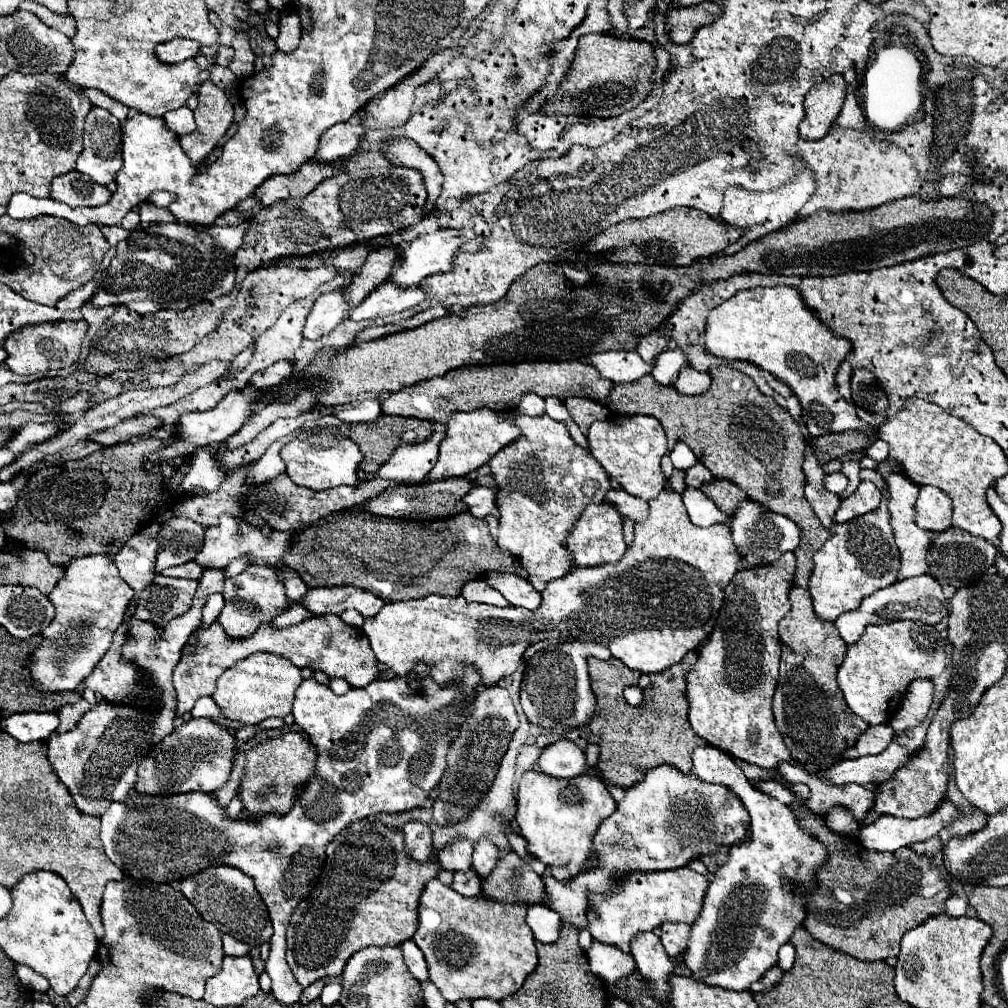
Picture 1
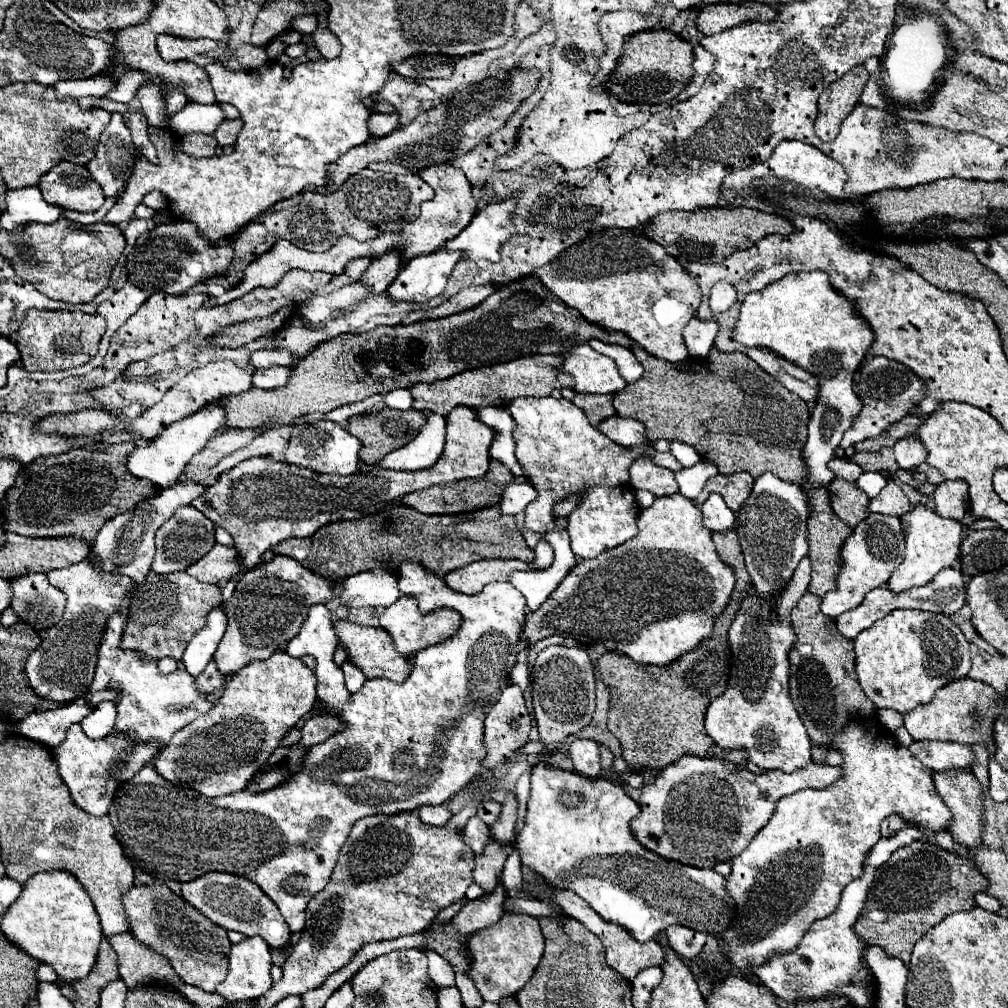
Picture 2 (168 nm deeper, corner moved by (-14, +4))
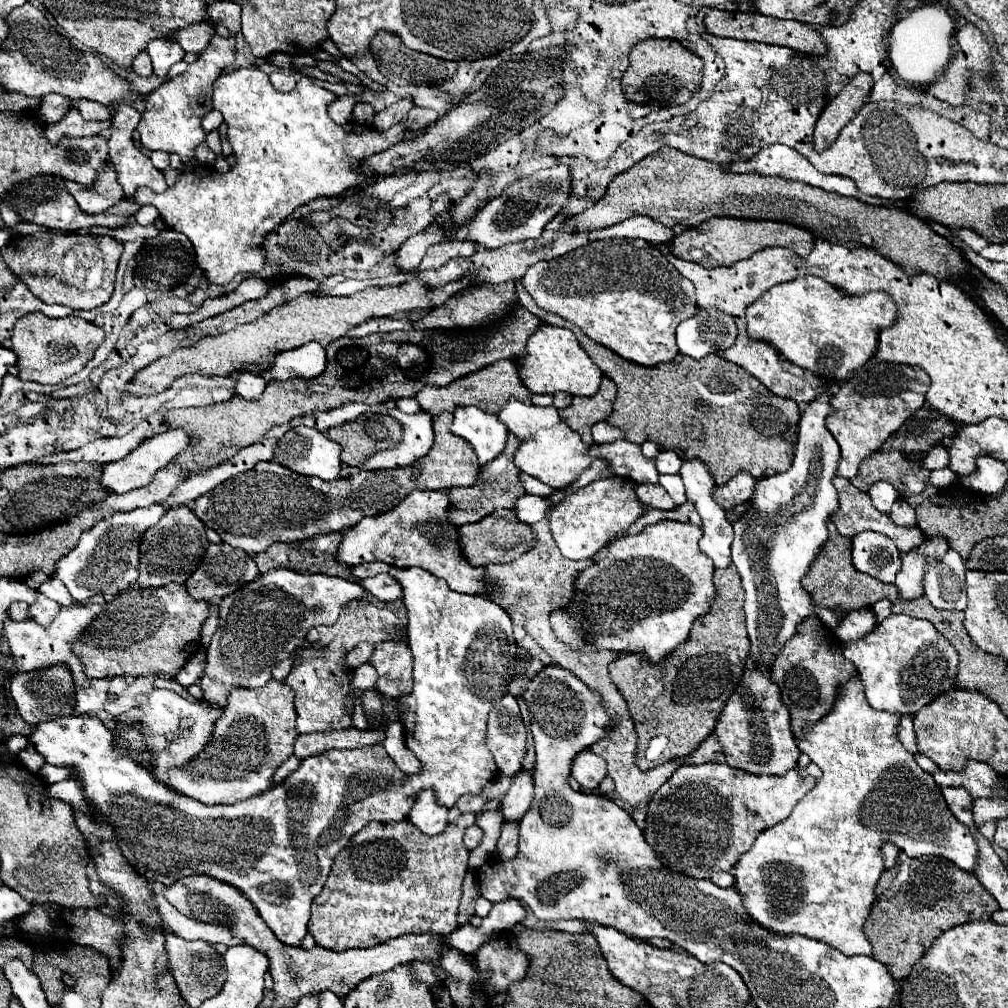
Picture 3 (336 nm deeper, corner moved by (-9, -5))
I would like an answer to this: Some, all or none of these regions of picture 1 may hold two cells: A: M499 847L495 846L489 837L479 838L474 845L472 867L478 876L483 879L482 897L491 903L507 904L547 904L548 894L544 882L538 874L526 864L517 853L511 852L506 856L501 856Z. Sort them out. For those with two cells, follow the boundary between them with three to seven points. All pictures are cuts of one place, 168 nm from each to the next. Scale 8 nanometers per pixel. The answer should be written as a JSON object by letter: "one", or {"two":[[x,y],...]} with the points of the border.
{"A":{"two":[[502,856],[493,868],[483,879]]}}

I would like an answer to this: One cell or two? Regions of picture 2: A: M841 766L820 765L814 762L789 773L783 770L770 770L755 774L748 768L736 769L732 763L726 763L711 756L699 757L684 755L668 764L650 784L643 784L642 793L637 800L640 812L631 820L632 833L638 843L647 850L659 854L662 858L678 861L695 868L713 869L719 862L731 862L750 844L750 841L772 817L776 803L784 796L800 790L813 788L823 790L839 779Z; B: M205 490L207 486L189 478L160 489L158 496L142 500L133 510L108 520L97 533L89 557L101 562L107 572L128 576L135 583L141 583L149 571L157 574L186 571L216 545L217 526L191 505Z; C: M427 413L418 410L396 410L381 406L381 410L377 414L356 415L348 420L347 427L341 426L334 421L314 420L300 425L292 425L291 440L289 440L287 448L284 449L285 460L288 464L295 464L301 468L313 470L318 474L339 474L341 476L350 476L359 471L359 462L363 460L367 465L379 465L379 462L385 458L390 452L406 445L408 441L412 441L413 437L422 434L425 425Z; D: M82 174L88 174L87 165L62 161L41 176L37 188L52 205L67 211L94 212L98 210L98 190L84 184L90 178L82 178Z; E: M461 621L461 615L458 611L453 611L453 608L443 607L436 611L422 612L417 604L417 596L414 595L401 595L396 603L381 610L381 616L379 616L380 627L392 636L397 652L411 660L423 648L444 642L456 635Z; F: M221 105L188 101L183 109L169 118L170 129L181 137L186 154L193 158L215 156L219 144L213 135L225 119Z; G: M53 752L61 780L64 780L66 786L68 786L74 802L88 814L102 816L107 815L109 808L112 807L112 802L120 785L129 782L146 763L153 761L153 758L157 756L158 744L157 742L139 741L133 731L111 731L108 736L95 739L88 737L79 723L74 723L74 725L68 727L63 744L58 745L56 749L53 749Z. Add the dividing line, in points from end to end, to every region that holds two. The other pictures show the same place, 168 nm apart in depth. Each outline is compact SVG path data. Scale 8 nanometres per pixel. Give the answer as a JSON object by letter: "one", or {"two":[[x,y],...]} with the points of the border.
{"A":"one","B":{"two":[[190,505],[180,506],[155,532],[154,555],[150,565],[151,570]]},"C":{"two":[[347,427],[361,444],[358,453],[361,459]]},"D":"one","E":"one","F":{"two":[[212,135],[191,132],[185,133],[181,137]]},"G":"one"}

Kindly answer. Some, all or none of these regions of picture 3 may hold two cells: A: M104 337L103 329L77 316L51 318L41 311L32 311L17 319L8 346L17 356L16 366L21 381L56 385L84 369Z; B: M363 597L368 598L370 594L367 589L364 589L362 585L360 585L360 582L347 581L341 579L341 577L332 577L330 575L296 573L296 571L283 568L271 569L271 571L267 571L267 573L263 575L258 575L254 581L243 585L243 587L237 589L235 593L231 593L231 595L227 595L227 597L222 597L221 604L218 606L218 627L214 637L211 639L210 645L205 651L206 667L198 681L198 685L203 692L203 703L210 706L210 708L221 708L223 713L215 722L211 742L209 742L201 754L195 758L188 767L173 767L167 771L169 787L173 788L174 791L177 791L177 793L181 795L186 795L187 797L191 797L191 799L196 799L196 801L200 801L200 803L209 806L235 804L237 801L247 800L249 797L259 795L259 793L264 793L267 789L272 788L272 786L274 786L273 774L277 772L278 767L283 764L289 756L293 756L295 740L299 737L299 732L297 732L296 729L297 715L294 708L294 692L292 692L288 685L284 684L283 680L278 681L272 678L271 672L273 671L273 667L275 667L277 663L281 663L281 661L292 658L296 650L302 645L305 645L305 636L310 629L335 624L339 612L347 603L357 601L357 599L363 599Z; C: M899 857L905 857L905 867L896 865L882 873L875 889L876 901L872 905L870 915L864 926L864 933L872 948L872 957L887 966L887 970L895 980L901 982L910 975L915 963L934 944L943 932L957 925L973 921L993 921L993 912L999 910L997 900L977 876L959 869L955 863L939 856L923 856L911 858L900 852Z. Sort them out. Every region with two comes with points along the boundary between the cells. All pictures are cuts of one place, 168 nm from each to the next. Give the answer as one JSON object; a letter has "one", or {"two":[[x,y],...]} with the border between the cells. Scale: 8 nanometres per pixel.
{"A":"one","B":{"two":[[271,677],[258,688],[234,688],[228,694],[227,703],[223,709]]},"C":"one"}

